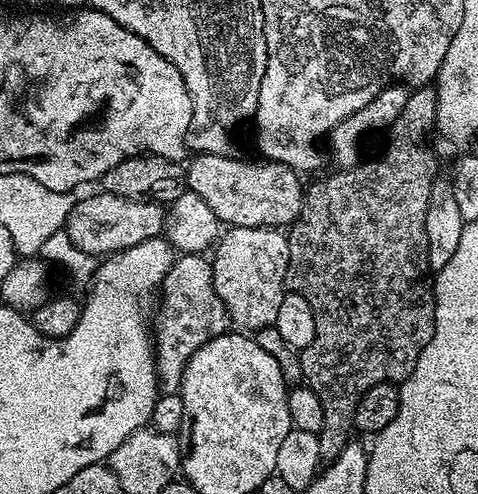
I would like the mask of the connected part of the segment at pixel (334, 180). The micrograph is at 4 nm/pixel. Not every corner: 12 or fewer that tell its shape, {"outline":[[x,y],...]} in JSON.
{"outline":[[424,135],[308,184],[287,287],[314,310],[303,383],[330,433],[434,334]]}

